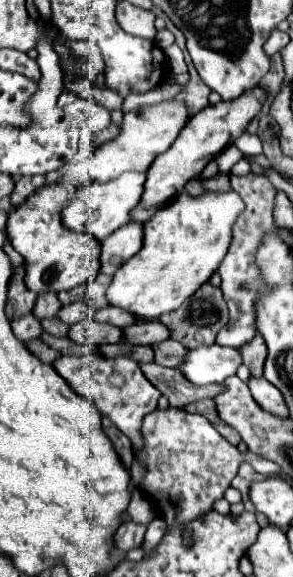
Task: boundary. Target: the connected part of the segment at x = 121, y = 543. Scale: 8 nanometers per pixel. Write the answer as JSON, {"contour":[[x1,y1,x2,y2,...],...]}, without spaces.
{"contour":[[126,521,120,525,118,533,116,533,116,545,122,553,128,553,134,547,140,547,144,543,144,533,146,533,146,525,144,523,134,523,134,521]]}

